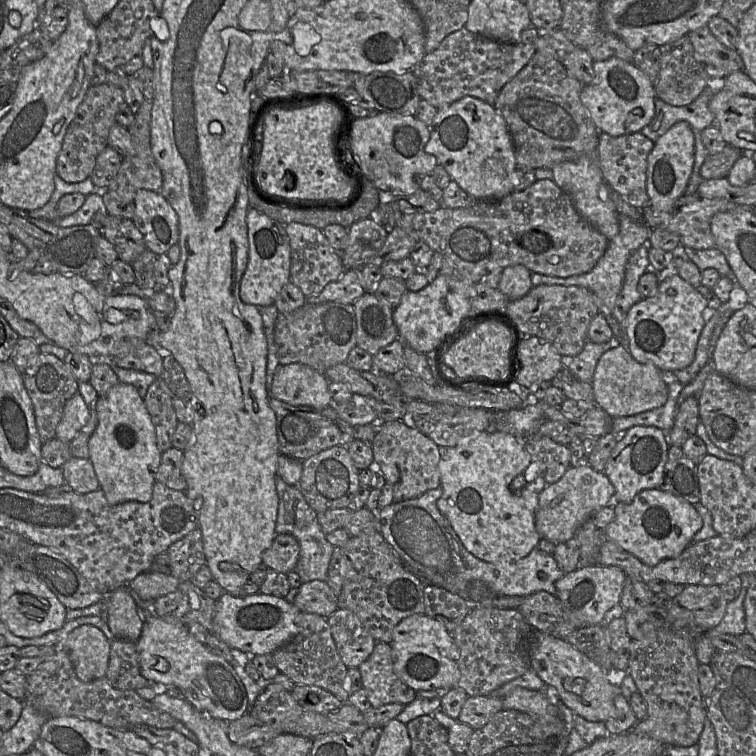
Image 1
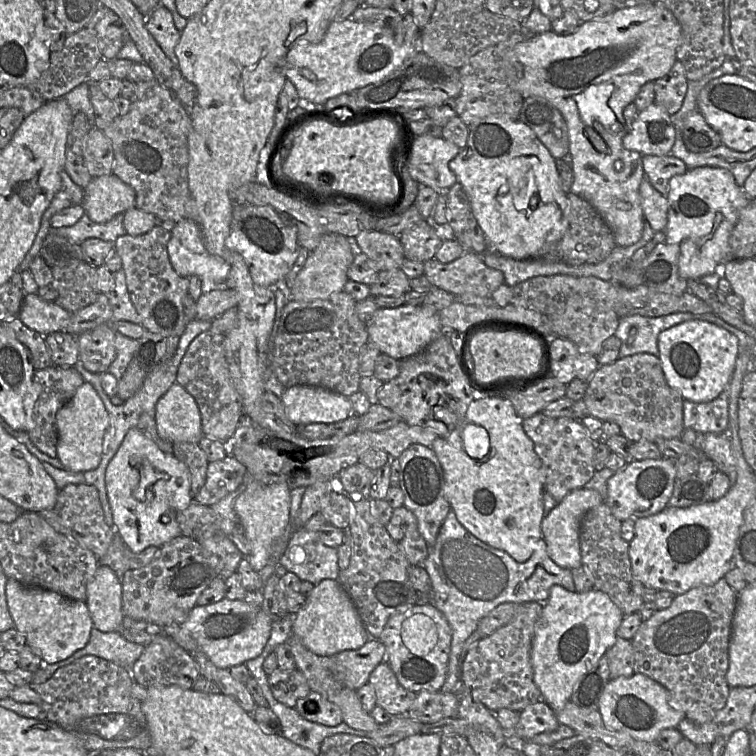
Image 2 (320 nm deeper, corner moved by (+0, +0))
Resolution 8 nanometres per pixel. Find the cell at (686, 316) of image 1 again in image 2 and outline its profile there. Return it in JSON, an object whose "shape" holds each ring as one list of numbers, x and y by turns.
{"shape":[[690,320,662,331,658,336,658,358,670,387,685,400,696,403,716,399,730,383,739,354,737,337,703,320]]}

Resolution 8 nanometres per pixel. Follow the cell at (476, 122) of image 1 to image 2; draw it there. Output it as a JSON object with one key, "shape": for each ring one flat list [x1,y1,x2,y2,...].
{"shape":[[493,115,470,124,468,128,467,144,449,162,449,168,468,197,472,213,489,243,489,249,516,260,546,256,569,225,569,201,561,187,555,159,535,133,519,120]]}

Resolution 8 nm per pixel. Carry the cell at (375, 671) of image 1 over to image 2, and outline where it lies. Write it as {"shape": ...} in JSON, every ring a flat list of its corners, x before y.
{"shape":[[386,661,377,665,368,682,374,688,377,705,391,716,406,714,417,697,417,693,400,685]]}

